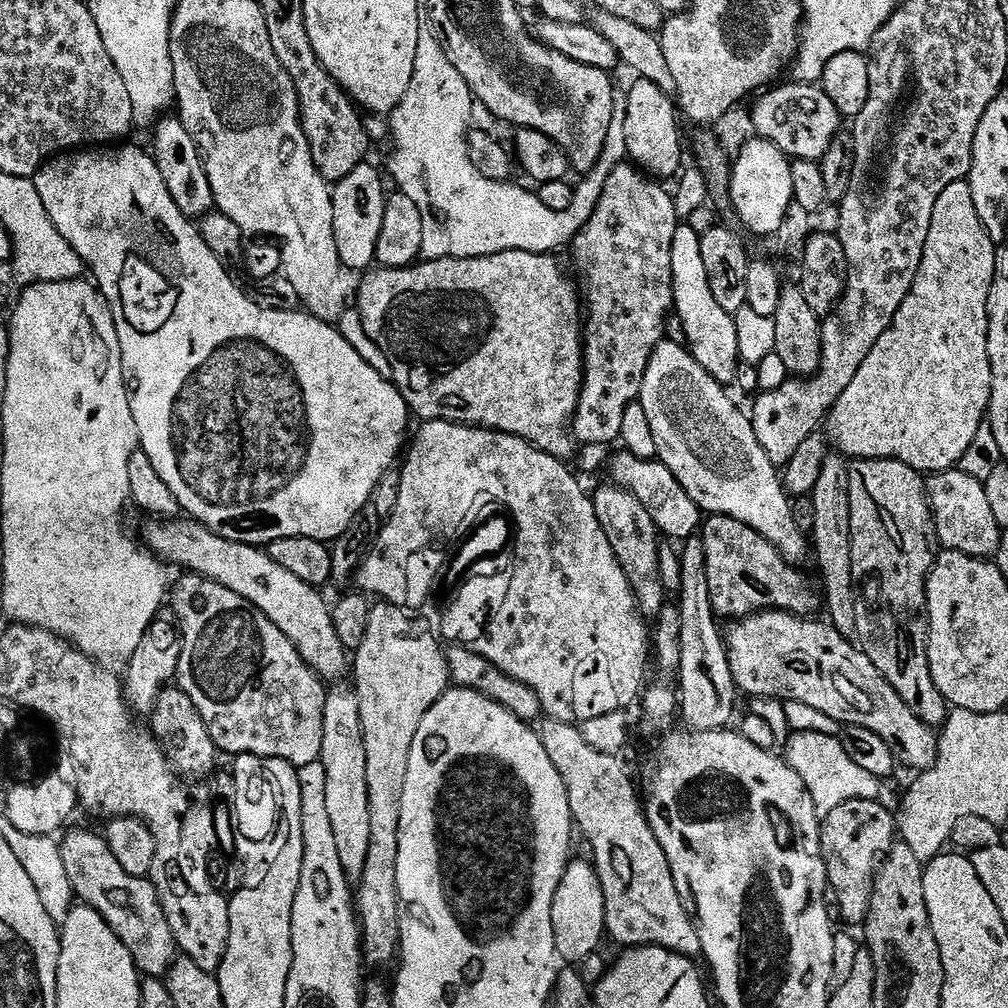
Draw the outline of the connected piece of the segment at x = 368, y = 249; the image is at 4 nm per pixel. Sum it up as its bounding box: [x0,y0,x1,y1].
[332,162,386,270]

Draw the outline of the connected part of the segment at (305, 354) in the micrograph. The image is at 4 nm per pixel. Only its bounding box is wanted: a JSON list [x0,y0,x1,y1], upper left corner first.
[31,146,410,546]

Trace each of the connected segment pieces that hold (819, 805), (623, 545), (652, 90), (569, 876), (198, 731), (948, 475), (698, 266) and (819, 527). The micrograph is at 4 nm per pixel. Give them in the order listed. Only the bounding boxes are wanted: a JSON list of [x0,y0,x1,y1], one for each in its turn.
[[786,732,881,818],[592,486,666,613],[626,79,684,177],[551,859,606,965],[150,686,218,777],[926,470,1002,558],[670,222,740,386],[810,454,856,637]]

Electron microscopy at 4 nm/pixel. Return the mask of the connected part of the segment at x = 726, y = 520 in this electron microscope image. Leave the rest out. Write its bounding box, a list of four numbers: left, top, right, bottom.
[702,515,807,618]

